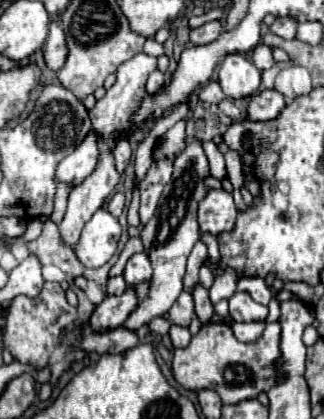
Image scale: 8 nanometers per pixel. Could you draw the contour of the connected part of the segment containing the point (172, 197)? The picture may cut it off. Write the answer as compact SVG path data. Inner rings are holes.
M192 140L182 154L174 160L174 172L172 180L164 186L160 204L156 208L156 214L152 220L142 228L140 240L144 244L144 252L148 254L152 262L152 278L150 278L150 290L146 298L140 302L140 306L130 314L124 328L138 330L140 326L148 324L152 318L162 316L170 310L170 306L176 302L176 298L182 292L182 278L186 272L186 258L192 250L192 246L200 240L200 228L196 220L196 210L200 200L208 194L208 188L204 186L204 180L210 176L208 170L208 158L204 154L202 142Z

